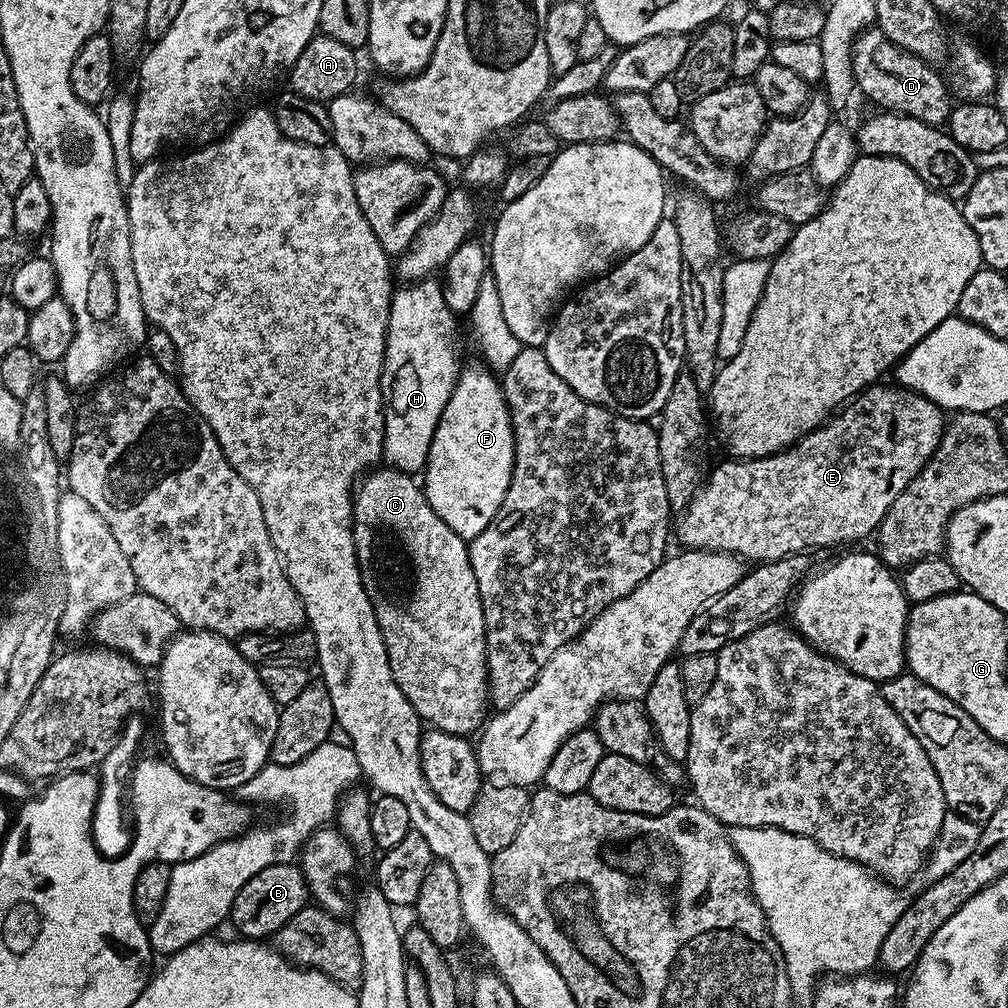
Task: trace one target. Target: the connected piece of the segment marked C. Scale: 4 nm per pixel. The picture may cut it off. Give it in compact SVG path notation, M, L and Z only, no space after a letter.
M380 466L369 471L359 481L352 498L352 533L354 534L354 548L360 563L362 582L366 586L366 594L374 606L374 614L378 618L378 626L382 630L382 638L386 642L386 654L390 662L390 670L394 674L394 682L398 682L398 690L406 694L410 706L420 715L425 725L442 730L446 734L458 734L471 737L485 723L484 711L489 711L490 697L488 695L488 651L484 641L484 615L482 602L478 594L478 582L474 582L474 570L470 566L468 545L461 536L454 534L438 514L434 514L434 506L426 498L423 487L416 484L407 472L400 472L391 466Z

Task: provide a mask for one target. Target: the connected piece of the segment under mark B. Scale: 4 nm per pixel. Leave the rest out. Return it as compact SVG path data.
M295 863L266 866L266 870L254 874L254 878L238 890L238 898L234 898L232 903L230 924L241 932L237 932L241 937L260 942L275 937L279 928L286 926L286 922L290 922L298 910L305 908L309 900L308 883Z

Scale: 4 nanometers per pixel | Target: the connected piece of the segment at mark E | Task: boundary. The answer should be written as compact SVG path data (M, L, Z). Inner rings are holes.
M877 382L852 397L835 414L828 417L820 427L813 432L807 432L801 440L791 444L783 452L773 452L770 456L755 458L728 458L725 464L720 464L712 473L707 473L706 479L697 488L691 502L682 509L674 520L674 536L681 540L688 550L703 550L705 552L728 552L731 556L739 556L745 562L765 562L798 556L807 553L807 548L832 548L835 544L848 544L851 540L860 540L879 529L884 515L890 510L894 498L906 490L906 486L926 466L926 462L940 445L946 423L945 409L938 407L930 398L920 392L911 392L909 388L891 386L883 388L883 383Z

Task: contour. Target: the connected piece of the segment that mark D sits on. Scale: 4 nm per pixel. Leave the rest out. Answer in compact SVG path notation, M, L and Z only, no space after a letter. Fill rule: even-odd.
M869 27L855 41L852 58L852 78L859 95L861 92L866 99L873 100L877 104L875 106L877 109L896 112L899 116L918 118L918 122L923 124L943 125L947 121L948 115L952 113L954 100L950 95L950 88L945 77L943 80L936 71L937 69L933 65L926 63L922 58L918 58L914 54L902 50L894 42L890 42L890 38L886 38L886 34L882 34L879 27Z

